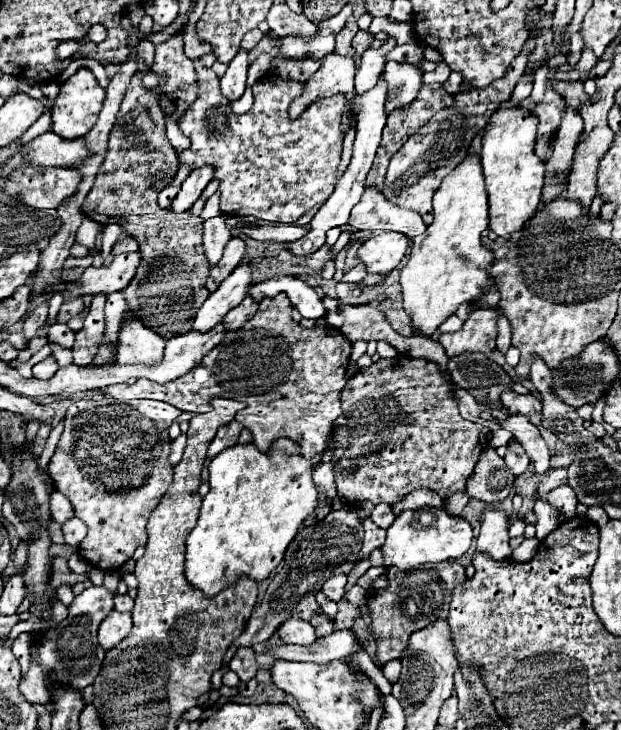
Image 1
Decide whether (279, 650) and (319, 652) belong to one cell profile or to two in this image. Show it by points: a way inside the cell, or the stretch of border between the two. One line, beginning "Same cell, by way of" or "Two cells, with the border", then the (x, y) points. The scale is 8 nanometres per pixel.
Same cell, by way of (308, 656)

